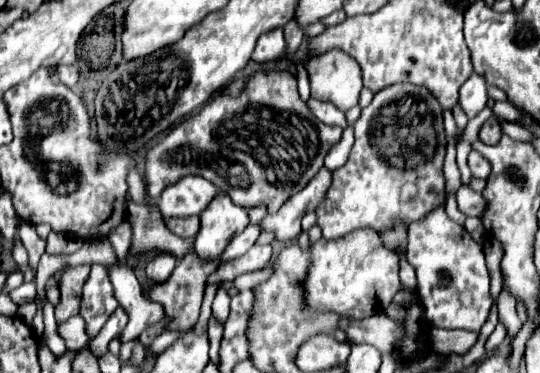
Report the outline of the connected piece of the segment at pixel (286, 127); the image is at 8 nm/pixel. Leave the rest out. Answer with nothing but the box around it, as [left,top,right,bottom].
[146,70,342,212]

